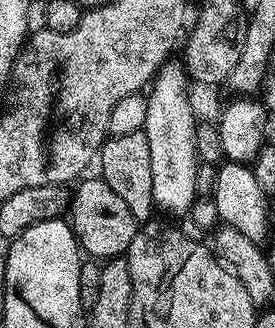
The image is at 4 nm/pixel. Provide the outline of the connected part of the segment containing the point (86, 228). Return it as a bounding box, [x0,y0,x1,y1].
[69,177,140,261]

